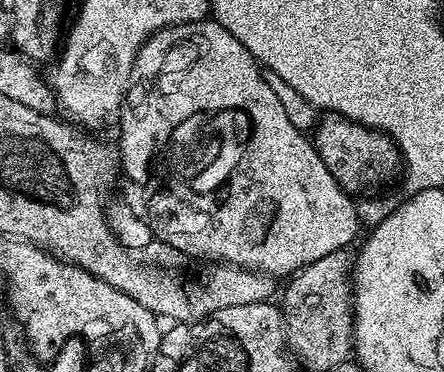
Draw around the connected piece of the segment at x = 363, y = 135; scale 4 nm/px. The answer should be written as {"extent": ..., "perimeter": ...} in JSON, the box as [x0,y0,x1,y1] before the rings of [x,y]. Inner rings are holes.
{"extent":[314,115,402,198],"perimeter":[[[321,115],[314,128],[314,143],[322,162],[326,162],[326,170],[334,174],[334,182],[353,198],[376,192],[394,183],[399,172],[401,175],[402,157],[398,145],[384,132],[347,120],[345,116]]]}

